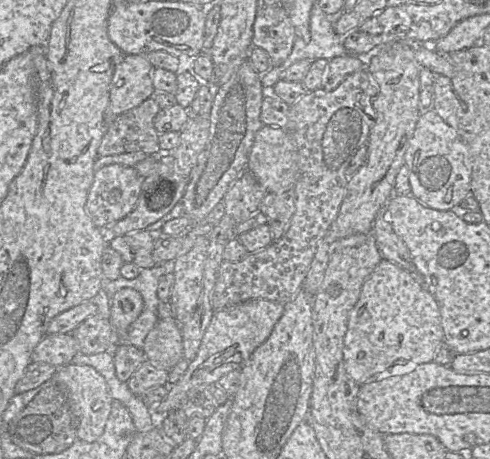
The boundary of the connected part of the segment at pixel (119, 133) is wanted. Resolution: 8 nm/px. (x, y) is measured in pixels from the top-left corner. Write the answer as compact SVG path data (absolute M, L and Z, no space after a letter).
M154 97L115 117L98 147L98 156L143 152L161 153L154 119L160 107Z

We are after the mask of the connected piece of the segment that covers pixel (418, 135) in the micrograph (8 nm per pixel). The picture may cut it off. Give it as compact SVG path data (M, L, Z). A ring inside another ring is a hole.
M433 109L428 110L425 113L422 113L418 119L418 122L416 124L415 130L412 134L412 137L409 141L408 148L405 153L405 164L408 167L409 170L409 181L411 185L411 195L417 199L419 202L424 204L425 206L432 208L434 210L438 211L448 211L451 210L453 207L458 206L460 202L465 199L471 192L471 184L470 184L470 171L466 165L466 157L467 157L468 148L466 144L461 139L458 132L450 126L447 122L443 120ZM452 187L452 201L447 203L444 200L445 195L447 194L448 189Z

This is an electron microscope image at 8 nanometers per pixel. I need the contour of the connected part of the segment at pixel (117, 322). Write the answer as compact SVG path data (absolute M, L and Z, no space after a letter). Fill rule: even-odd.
M123 288L115 293L111 301L111 317L120 343L128 342L128 328L141 314L144 307L142 295L133 288Z

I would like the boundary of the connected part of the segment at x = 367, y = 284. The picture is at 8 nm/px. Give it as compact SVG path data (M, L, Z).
M383 258L365 280L359 300L349 314L343 349L344 367L348 376L359 386L391 377L384 376L384 371L396 361L413 361L419 365L434 361L443 342L444 331L439 305L435 298L407 271Z

